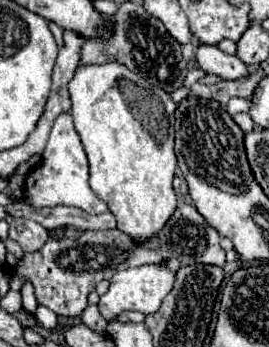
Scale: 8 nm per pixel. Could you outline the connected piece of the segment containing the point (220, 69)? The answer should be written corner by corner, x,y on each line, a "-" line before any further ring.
200,45
198,53
196,53
196,61
198,61
202,71
218,75
218,77
228,79
228,81
246,79
250,75
248,67
236,55
226,55
218,47

